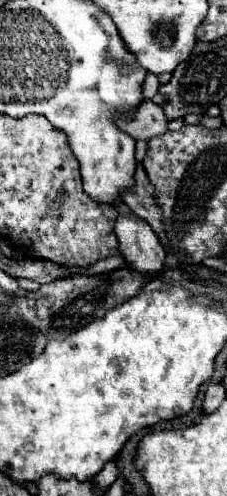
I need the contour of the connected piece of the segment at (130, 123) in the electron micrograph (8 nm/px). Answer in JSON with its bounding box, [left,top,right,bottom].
[119,100,169,140]

